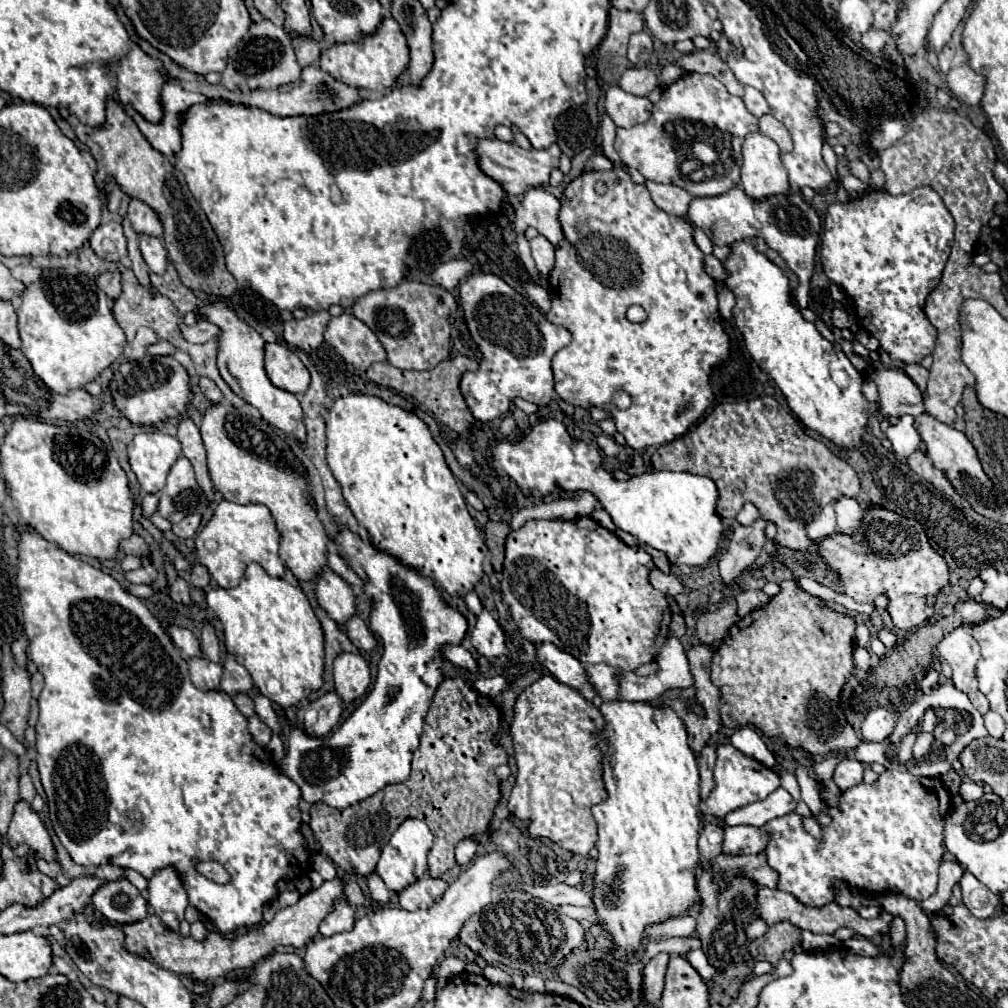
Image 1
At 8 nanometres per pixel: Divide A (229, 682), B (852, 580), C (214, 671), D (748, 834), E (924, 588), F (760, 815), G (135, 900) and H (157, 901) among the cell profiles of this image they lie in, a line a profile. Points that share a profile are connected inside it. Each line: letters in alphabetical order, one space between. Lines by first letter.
A
B E
C
D
F
G
H

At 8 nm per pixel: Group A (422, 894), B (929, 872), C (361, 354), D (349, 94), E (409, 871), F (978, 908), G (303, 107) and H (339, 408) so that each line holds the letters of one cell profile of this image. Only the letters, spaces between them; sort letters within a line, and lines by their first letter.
A
B
C
D G
E
F
H

